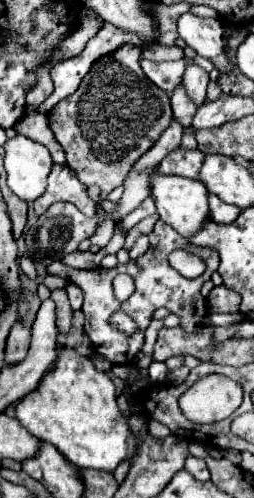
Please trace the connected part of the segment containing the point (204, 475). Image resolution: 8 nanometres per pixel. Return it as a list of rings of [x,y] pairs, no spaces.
[[[187,456],[185,468],[187,468],[187,472],[189,472],[195,480],[201,480],[201,482],[209,480],[209,470],[207,470],[207,466],[205,466],[205,460],[195,458],[195,456]]]

